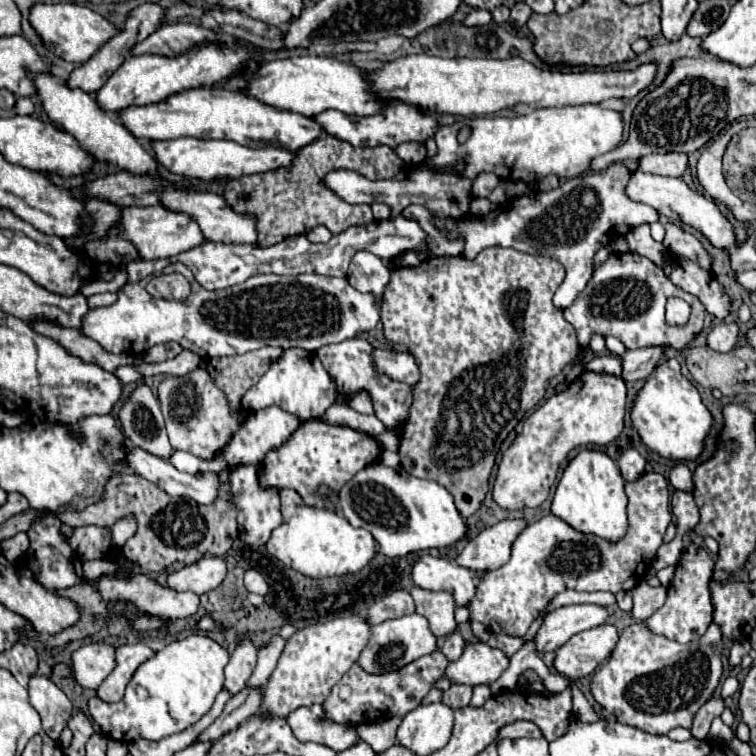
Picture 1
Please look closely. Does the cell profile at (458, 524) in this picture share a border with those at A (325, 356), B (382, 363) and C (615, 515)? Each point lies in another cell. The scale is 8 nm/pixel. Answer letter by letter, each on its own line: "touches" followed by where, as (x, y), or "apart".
A: apart
B: apart
C: apart

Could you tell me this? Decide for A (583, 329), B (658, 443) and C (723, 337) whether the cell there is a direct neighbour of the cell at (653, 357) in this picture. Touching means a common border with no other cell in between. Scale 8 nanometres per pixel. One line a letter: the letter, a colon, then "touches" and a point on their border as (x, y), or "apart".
A: touches (647, 346)
B: touches (655, 369)
C: apart

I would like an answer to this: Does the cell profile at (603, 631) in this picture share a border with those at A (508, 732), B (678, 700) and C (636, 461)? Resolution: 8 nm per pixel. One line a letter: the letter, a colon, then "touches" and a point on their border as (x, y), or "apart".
A: apart
B: touches (608, 656)
C: apart

